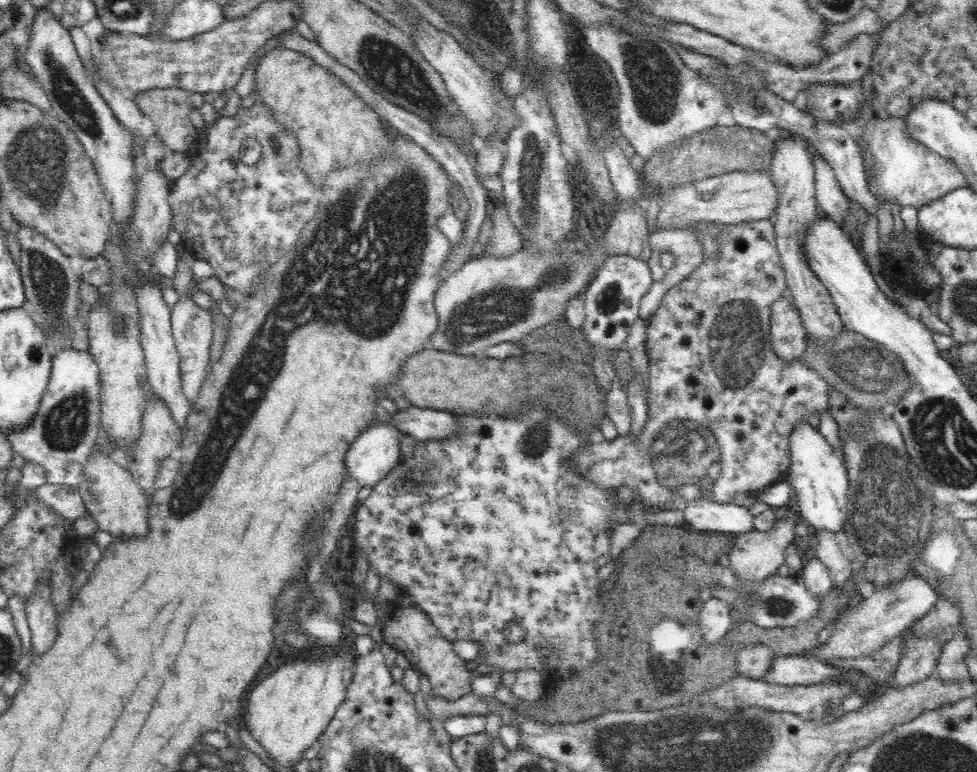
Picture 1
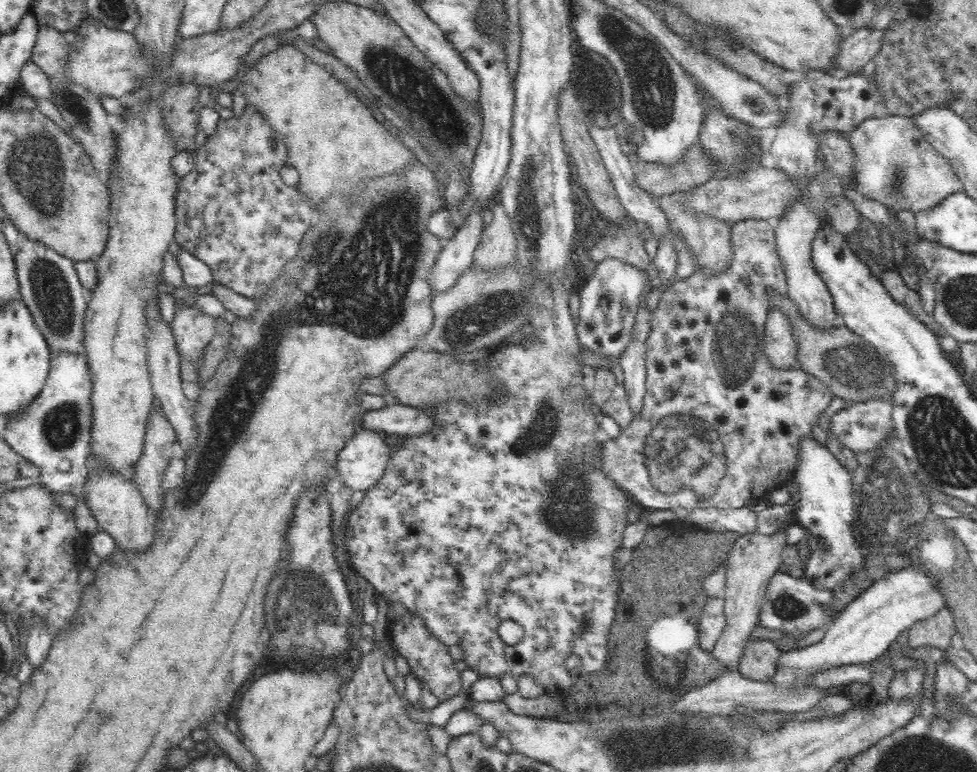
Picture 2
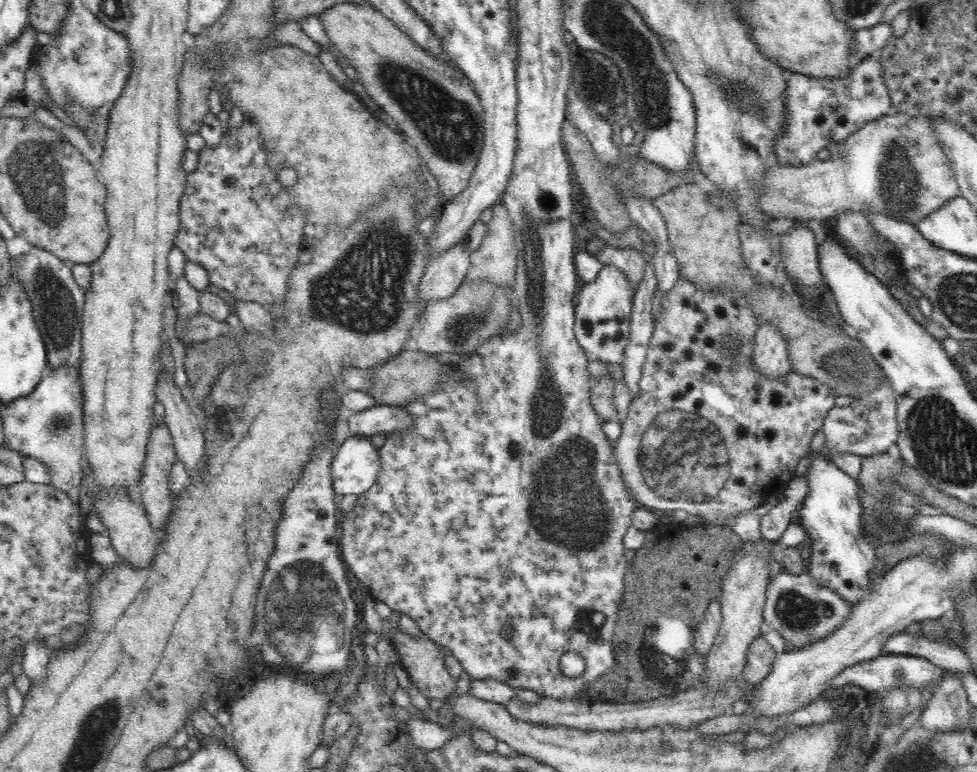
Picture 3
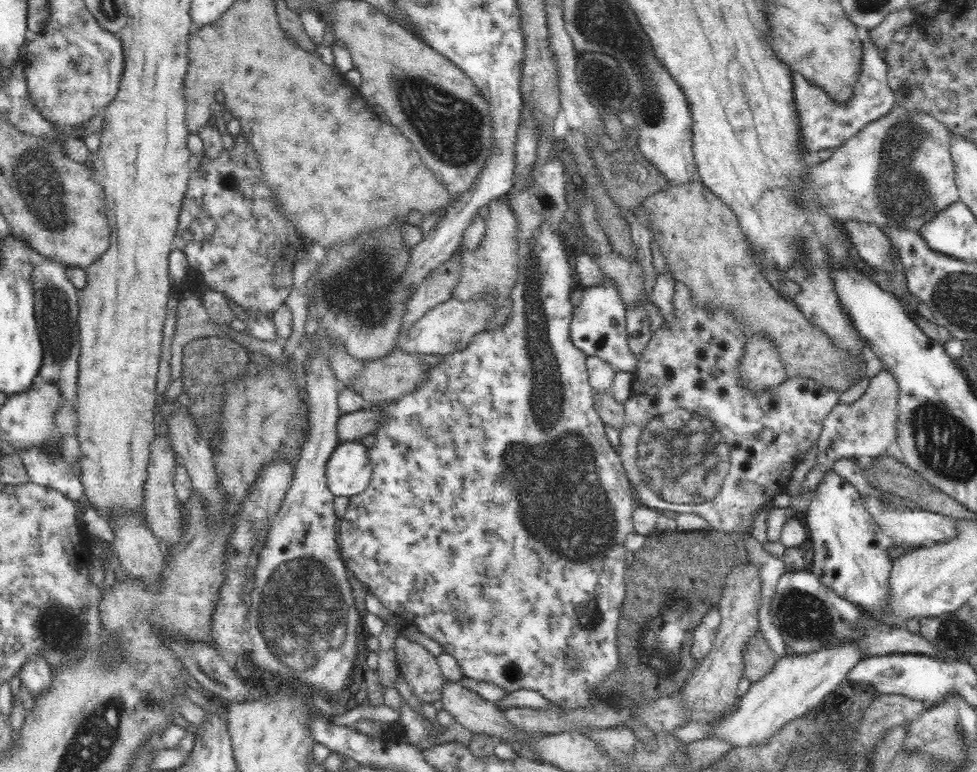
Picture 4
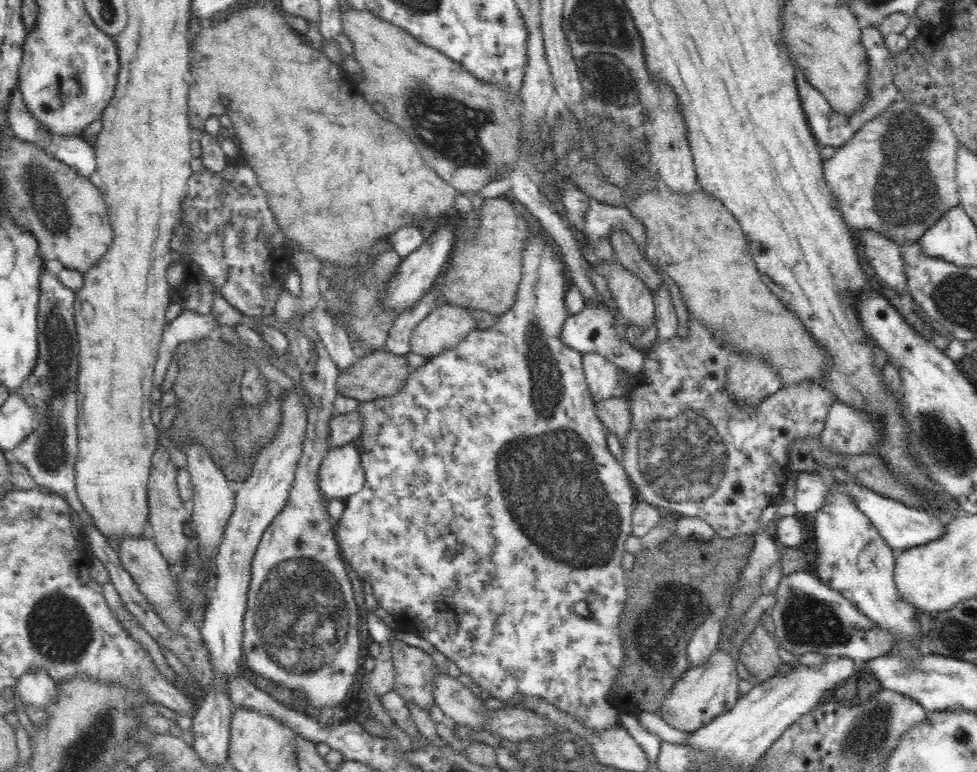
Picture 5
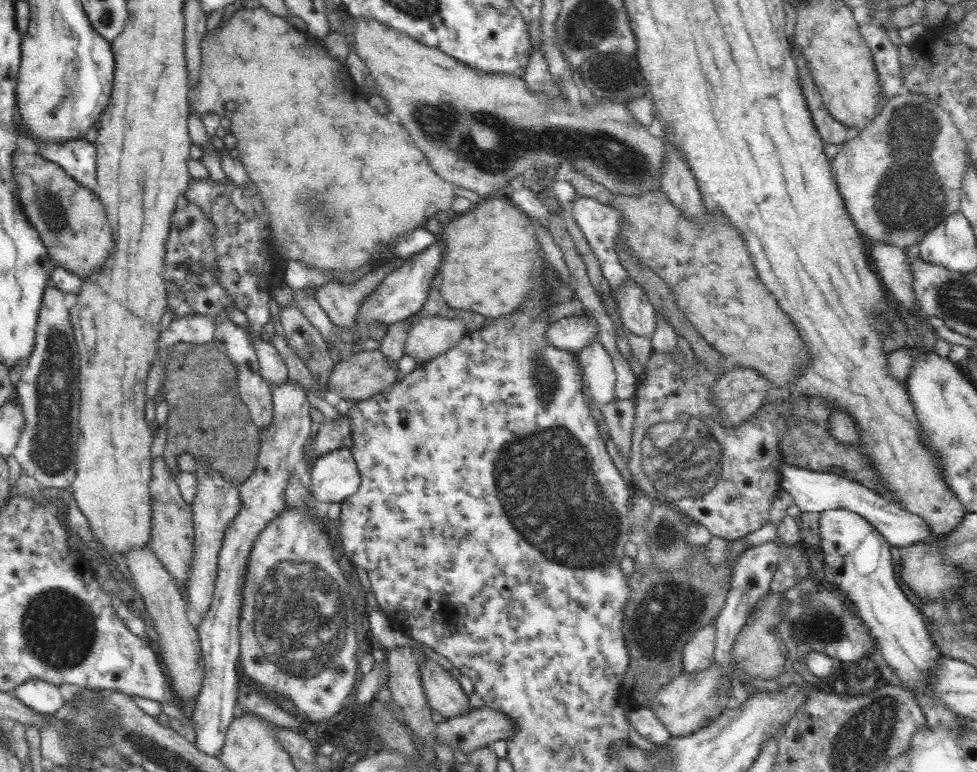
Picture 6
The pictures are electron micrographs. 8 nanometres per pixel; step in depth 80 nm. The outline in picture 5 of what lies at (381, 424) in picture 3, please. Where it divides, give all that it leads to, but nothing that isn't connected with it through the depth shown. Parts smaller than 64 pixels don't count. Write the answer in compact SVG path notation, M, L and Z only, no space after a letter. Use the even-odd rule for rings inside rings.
M358 410L348 414L334 412L327 430L329 448L344 446L360 437L363 426L364 421Z

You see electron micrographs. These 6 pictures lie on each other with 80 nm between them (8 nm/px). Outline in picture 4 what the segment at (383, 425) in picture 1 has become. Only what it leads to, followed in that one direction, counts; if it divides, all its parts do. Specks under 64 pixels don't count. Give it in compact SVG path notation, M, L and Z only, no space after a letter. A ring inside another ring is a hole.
M360 440L338 444L326 465L328 488L334 496L354 496L371 479L367 447Z

